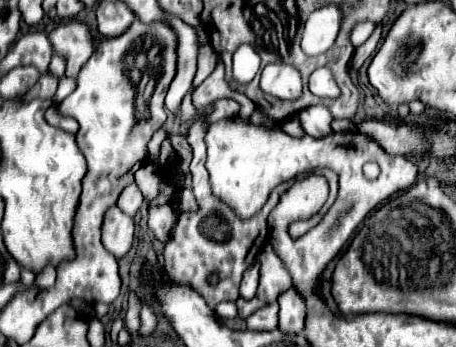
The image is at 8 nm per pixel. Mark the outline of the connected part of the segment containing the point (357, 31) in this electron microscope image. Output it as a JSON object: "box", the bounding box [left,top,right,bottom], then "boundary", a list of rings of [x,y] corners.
{"box":[350,21,374,47],"boundary":[[[360,21],[352,27],[352,33],[350,33],[350,41],[354,47],[360,47],[374,31],[374,23],[372,21]]]}

